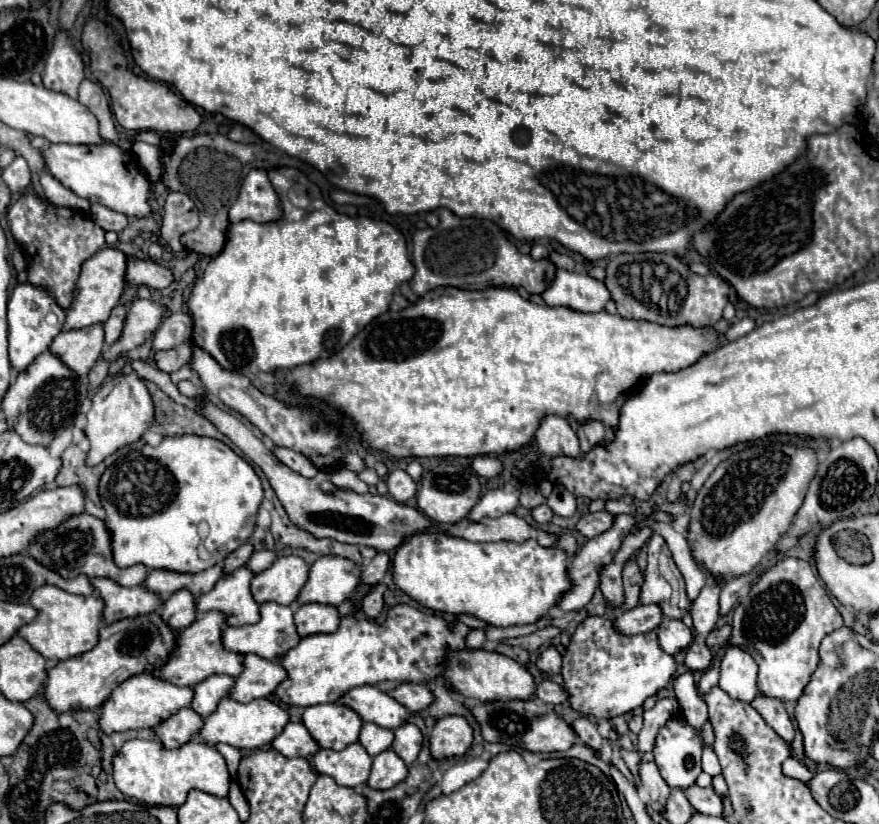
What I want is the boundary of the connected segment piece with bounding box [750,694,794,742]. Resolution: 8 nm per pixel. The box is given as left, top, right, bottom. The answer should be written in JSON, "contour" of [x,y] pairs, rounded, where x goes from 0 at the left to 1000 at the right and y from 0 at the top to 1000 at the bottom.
{"contour":[[[860,842],[860,847],[853,852],[856,859],[860,859],[860,864],[865,864],[865,869],[869,871],[869,876],[881,883],[894,900],[903,898],[903,881],[899,876],[899,869],[890,854],[890,850],[869,845],[869,842]]]}

